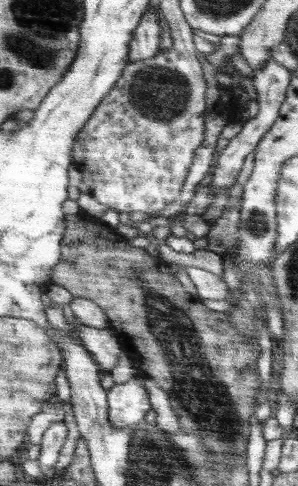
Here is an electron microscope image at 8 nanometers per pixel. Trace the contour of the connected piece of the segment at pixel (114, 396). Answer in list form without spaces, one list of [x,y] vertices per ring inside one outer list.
[[[130,378],[130,381],[113,385],[107,390],[107,404],[109,405],[109,422],[112,427],[129,431],[132,427],[144,421],[147,412],[152,409],[150,392],[144,386],[143,378]]]

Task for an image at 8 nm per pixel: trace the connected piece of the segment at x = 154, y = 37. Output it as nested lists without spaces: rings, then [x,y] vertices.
[[[147,9],[140,20],[139,28],[136,28],[134,38],[131,41],[130,62],[153,57],[160,49],[160,16],[158,9]]]

